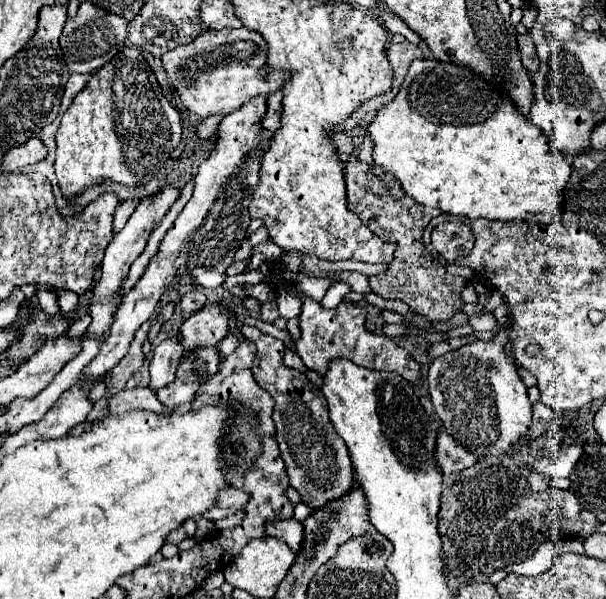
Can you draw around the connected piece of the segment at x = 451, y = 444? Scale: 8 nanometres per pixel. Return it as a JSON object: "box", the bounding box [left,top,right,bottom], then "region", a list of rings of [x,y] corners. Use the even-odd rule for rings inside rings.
{"box":[435,431,477,475],"region":[[[441,431],[435,441],[435,463],[443,475],[449,475],[449,473],[459,473],[475,465],[477,459],[463,445],[455,443],[451,435]]]}

